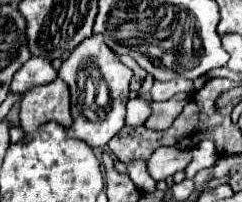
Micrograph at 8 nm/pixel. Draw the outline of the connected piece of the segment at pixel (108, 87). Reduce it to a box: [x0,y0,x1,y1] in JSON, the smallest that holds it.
[59,35,133,147]

